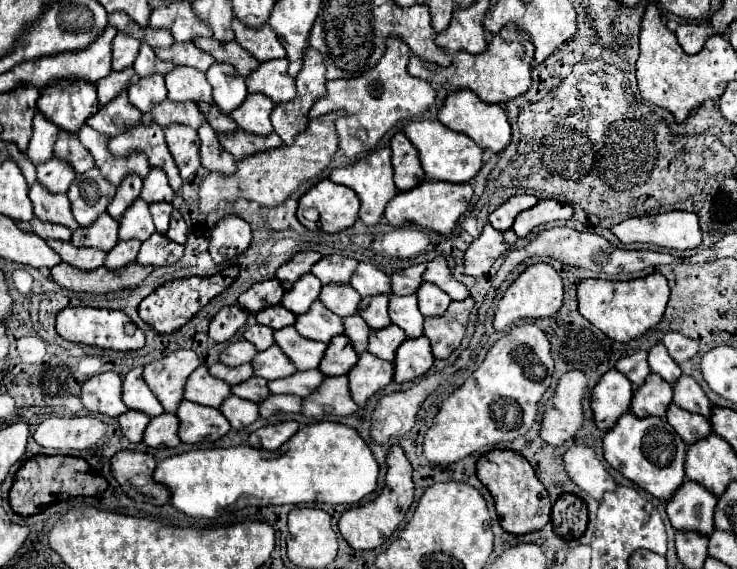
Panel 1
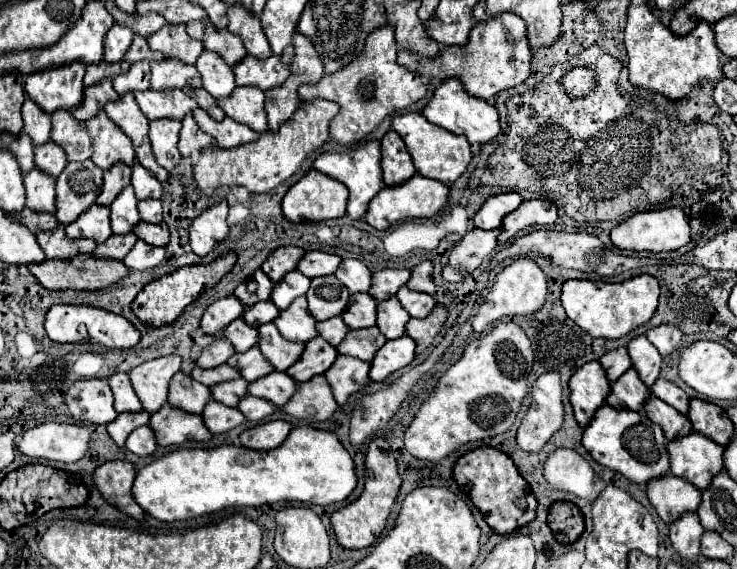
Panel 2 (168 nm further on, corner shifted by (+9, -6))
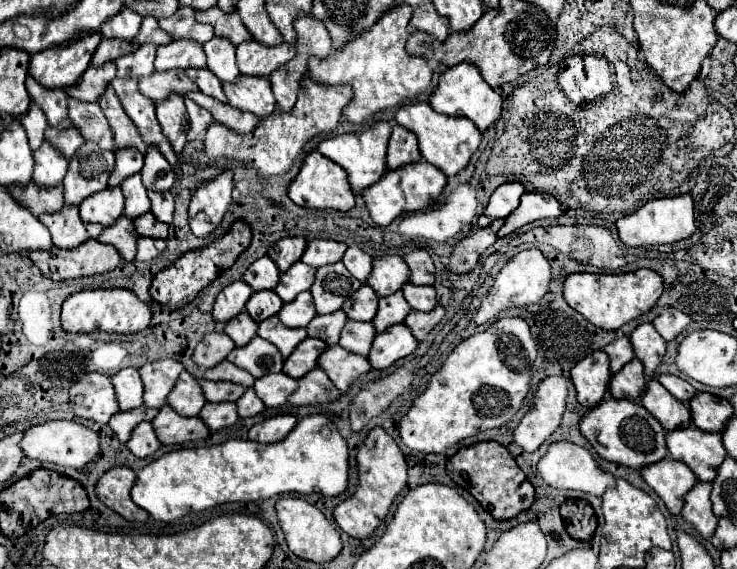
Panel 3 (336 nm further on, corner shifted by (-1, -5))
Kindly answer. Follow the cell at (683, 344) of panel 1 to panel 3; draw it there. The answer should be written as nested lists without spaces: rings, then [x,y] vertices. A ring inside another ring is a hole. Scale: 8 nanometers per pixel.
[[[667,309],[667,311],[663,311],[663,313],[653,321],[657,333],[659,333],[665,341],[673,341],[689,323],[691,323],[691,319],[689,319],[685,313],[677,311],[677,309]]]

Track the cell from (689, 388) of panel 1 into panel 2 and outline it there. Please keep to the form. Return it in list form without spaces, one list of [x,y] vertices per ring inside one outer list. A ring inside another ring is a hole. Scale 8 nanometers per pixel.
[[[657,378],[657,382],[651,386],[651,392],[657,398],[661,398],[663,402],[667,402],[669,406],[673,406],[675,410],[679,410],[681,414],[687,414],[689,396],[679,386],[675,386],[673,382],[669,382],[665,378]]]

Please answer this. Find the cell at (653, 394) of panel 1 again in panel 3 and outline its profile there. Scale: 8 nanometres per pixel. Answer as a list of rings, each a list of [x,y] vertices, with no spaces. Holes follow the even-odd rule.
[[[639,359],[629,361],[619,373],[615,373],[611,377],[609,383],[609,393],[615,399],[641,399],[643,391],[645,391],[647,379],[643,373],[643,363]]]

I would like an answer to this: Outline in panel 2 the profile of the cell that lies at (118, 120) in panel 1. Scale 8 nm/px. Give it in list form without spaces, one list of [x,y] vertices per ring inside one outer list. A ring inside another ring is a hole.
[[[103,78],[93,86],[85,86],[85,98],[81,100],[81,106],[77,106],[77,110],[73,110],[71,114],[73,114],[73,118],[85,122],[95,112],[99,112],[105,106],[105,102],[109,102],[109,100],[117,100],[117,94],[111,86],[111,80]]]

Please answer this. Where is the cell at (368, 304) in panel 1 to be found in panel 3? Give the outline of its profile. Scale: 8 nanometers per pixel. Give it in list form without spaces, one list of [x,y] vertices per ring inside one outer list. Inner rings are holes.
[[[361,285],[361,289],[355,291],[353,297],[345,301],[343,311],[353,321],[373,321],[377,313],[377,303],[379,295],[369,285]]]

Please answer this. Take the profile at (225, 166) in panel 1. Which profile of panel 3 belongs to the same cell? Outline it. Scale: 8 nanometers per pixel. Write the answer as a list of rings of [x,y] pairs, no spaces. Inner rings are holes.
[[[185,99],[185,105],[187,105],[187,113],[189,113],[189,133],[187,133],[187,141],[195,141],[199,135],[203,135],[207,131],[207,127],[211,123],[215,123],[215,119],[211,117],[211,113],[207,113],[199,105],[195,105],[191,99]]]

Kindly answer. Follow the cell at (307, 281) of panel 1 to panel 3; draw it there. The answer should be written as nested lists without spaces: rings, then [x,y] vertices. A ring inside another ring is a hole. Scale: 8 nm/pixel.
[[[297,261],[295,265],[289,267],[287,273],[281,273],[275,293],[283,299],[283,303],[291,303],[299,293],[311,289],[313,281],[315,281],[315,267],[303,265],[303,261]]]

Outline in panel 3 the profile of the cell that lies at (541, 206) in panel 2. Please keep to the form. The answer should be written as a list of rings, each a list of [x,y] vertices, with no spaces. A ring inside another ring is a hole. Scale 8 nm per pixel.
[[[525,193],[521,197],[519,207],[505,219],[505,225],[499,229],[499,237],[505,237],[517,229],[521,229],[527,223],[533,223],[537,219],[555,219],[561,215],[561,207],[555,197],[547,193]]]

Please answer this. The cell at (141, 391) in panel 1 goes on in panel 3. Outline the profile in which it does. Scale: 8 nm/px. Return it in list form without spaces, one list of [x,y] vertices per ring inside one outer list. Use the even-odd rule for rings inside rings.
[[[125,367],[111,377],[121,411],[131,411],[143,405],[143,383],[135,367]]]

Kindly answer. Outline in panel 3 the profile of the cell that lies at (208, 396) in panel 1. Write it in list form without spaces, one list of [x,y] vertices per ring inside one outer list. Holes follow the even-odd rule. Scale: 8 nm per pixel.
[[[183,371],[177,385],[167,397],[167,405],[171,405],[179,415],[185,415],[185,417],[199,415],[199,411],[205,405],[205,397],[203,397],[197,377]]]

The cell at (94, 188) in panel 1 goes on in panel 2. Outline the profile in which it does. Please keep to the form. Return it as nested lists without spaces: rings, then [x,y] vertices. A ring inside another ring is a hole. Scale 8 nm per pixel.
[[[93,160],[69,162],[57,178],[57,220],[69,224],[95,204],[95,198],[103,186],[103,170]]]

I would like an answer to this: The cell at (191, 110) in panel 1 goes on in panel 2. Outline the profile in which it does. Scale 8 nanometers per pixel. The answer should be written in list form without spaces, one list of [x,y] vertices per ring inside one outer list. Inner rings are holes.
[[[143,90],[135,92],[135,100],[141,112],[149,120],[157,118],[177,118],[181,120],[183,114],[193,112],[197,108],[197,100],[187,96],[183,90]]]

